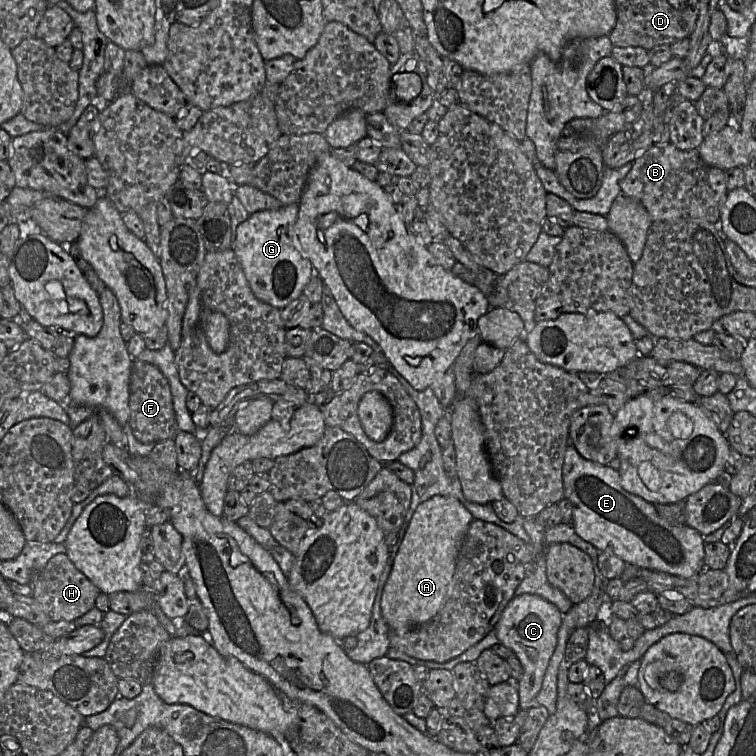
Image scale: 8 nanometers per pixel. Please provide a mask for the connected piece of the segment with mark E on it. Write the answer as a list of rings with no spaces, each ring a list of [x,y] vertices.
[[[568,445],[562,477],[564,496],[573,505],[572,525],[599,551],[614,554],[628,565],[687,579],[706,569],[703,535],[690,526],[669,523],[659,516],[655,505],[624,490],[618,470],[586,460]]]

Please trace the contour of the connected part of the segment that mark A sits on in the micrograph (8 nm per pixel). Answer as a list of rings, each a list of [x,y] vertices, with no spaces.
[[[436,495],[418,505],[382,593],[382,616],[390,631],[405,634],[430,620],[444,605],[454,587],[457,557],[473,520],[454,497]]]

